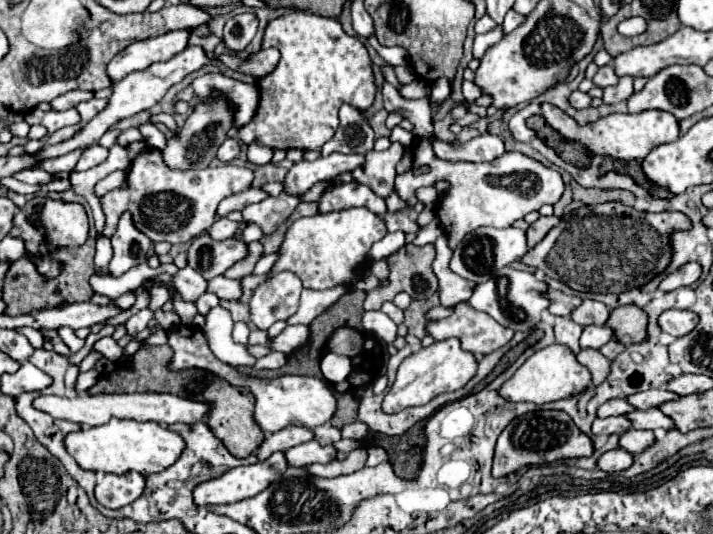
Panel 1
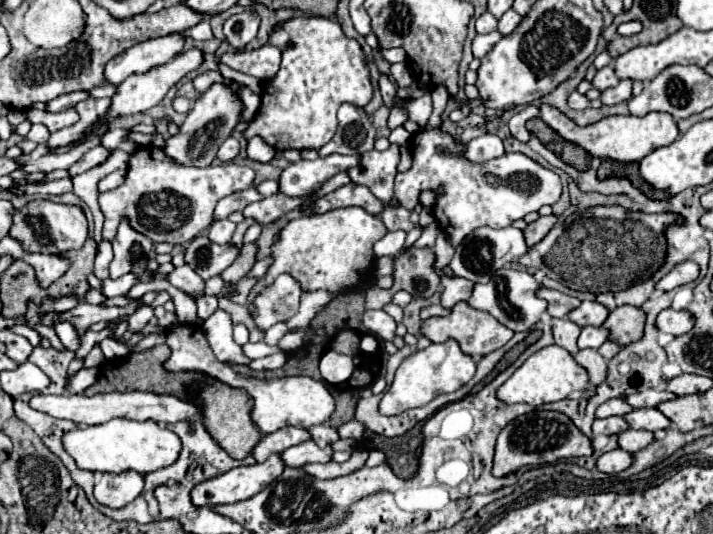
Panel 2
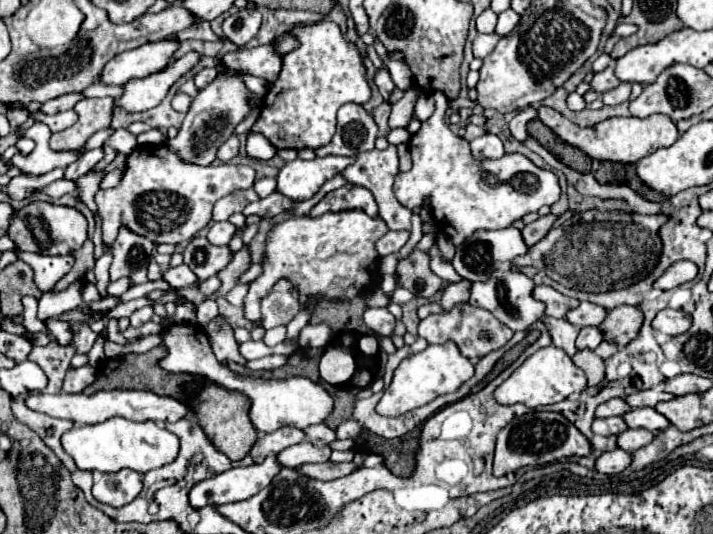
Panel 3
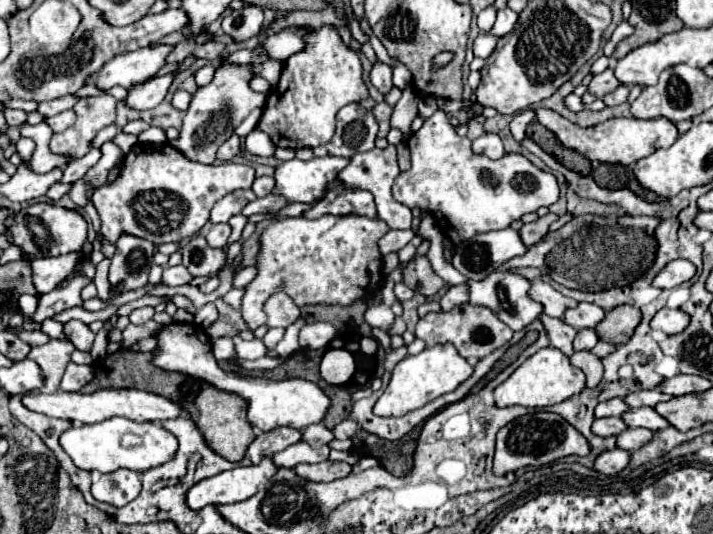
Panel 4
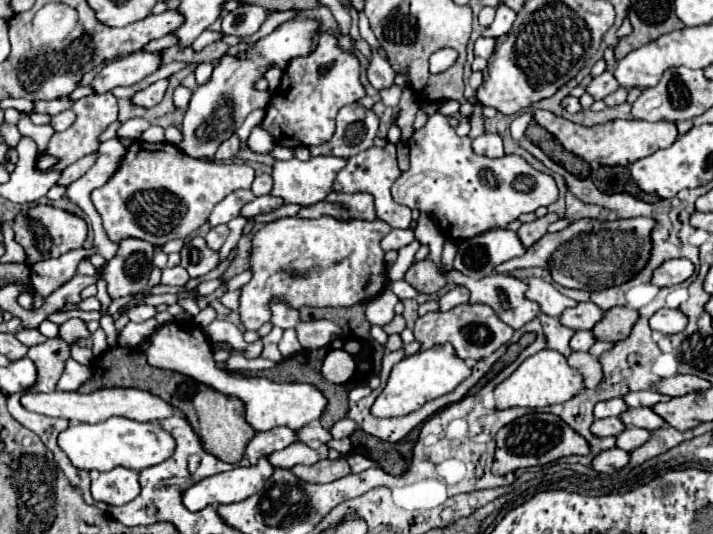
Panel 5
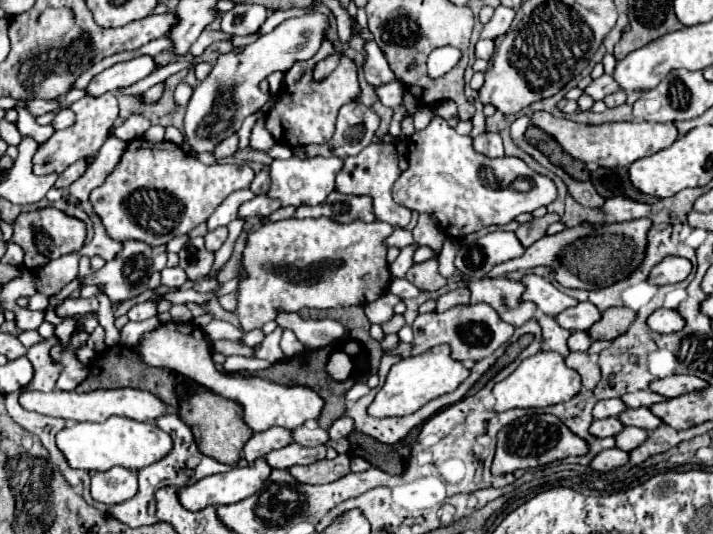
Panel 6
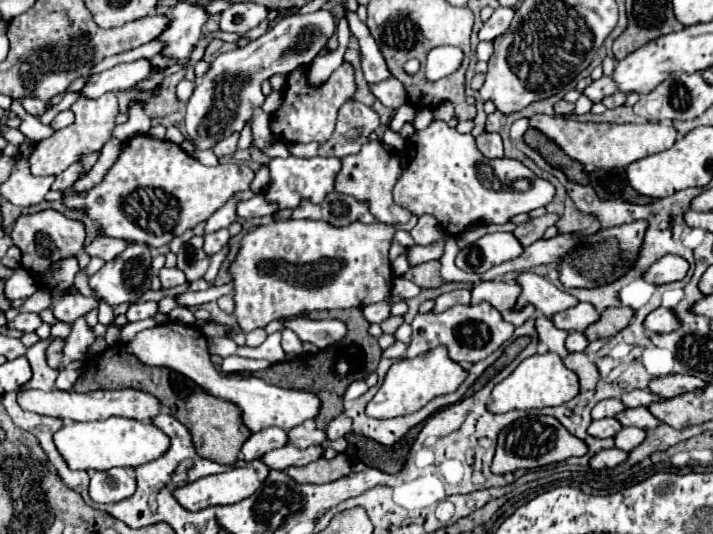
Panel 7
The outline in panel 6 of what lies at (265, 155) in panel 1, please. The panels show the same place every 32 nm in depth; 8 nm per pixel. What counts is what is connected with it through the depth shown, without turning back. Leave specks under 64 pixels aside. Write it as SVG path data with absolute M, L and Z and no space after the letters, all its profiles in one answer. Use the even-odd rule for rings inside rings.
M264 116L256 122L256 126L252 128L252 136L250 136L250 148L260 150L260 152L268 152L274 146L274 138L270 136L270 132L264 128Z

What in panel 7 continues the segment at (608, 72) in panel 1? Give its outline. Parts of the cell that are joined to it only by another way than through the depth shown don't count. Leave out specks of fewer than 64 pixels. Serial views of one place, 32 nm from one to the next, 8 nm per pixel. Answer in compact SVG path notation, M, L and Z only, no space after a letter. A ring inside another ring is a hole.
M602 76L600 80L594 80L586 90L584 94L592 100L592 102L600 102L604 96L610 96L618 90L618 86L614 84L614 80L610 76Z

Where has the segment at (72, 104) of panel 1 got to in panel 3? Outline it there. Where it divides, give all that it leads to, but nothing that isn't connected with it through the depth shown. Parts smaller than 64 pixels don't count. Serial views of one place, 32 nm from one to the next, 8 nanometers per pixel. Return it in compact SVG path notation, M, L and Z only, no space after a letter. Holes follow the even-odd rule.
M80 92L66 94L66 96L58 96L58 98L54 98L54 100L44 102L44 104L42 104L42 112L44 112L44 114L58 114L58 112L62 112L62 110L70 110L70 108L74 108L74 104L80 102L82 98L86 98L86 96L80 94Z

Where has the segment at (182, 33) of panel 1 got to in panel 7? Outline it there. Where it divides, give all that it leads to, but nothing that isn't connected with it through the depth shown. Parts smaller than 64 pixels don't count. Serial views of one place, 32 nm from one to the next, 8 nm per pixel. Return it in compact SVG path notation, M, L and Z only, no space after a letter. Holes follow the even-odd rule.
M140 58L130 64L116 64L110 70L94 74L80 92L82 96L88 96L88 98L100 98L106 92L132 88L136 82L144 80L152 70L154 68L148 58Z

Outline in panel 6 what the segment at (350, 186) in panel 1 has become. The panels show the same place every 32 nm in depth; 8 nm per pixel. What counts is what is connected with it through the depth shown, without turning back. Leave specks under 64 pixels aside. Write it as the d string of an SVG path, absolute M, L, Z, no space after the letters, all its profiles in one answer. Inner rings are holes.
M330 192L322 204L316 206L300 206L296 210L296 218L320 218L326 216L334 222L346 224L354 220L374 222L372 200L370 196L350 196L342 192Z

